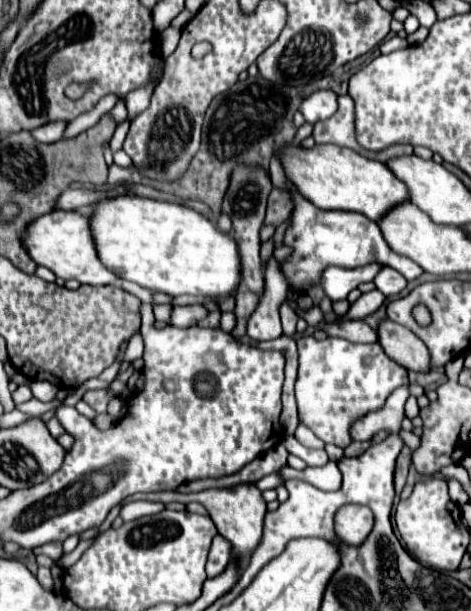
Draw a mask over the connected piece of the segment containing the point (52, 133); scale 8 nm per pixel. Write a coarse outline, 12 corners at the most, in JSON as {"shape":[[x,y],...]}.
{"shape":[[62,120],[32,130],[42,142],[56,142],[64,136],[68,122]]}

